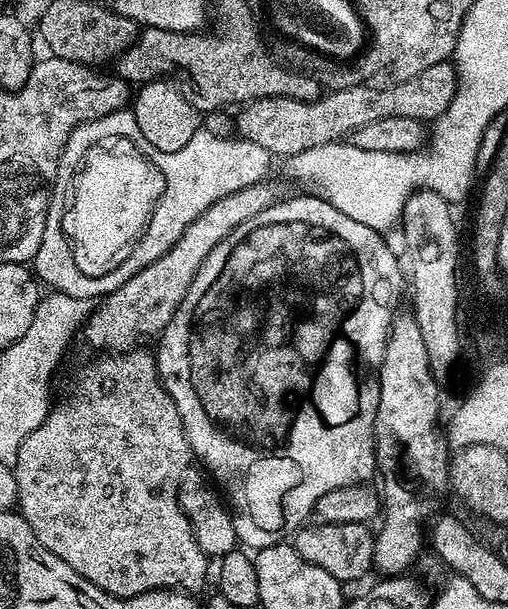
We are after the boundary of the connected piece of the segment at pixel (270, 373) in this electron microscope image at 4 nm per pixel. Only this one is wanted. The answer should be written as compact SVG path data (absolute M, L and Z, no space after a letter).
M307 195L310 196L276 199L274 204L261 210L261 214L253 214L253 218L241 222L241 226L237 226L221 242L217 242L217 246L209 250L205 262L201 262L181 306L177 306L177 310L171 315L167 331L162 333L158 341L159 381L173 398L177 414L181 414L181 422L185 426L194 459L206 469L229 505L236 541L247 550L284 543L288 537L299 531L306 521L303 519L312 515L321 494L329 494L329 490L337 490L337 486L370 481L370 476L374 477L377 472L375 415L379 405L379 365L383 362L391 321L397 315L395 307L399 304L399 295L402 292L404 295L405 292L405 272L404 269L403 272L399 269L398 258L391 253L390 246L383 241L386 239L380 233L365 226L365 222L353 222L349 214L341 214L337 206L333 206L323 197Z

